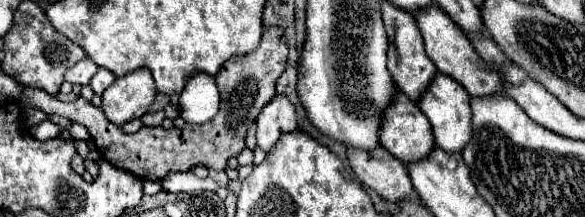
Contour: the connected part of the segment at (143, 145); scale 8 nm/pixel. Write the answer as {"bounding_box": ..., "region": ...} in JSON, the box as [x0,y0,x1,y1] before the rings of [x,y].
{"bounding_box":[21,27,287,181],"region":[[[271,27],[263,33],[263,39],[253,53],[245,57],[227,59],[225,67],[221,67],[221,71],[217,73],[215,83],[221,95],[219,113],[209,123],[185,125],[183,129],[143,127],[137,133],[125,133],[117,125],[109,123],[103,111],[99,113],[99,107],[91,105],[83,97],[77,97],[71,103],[63,103],[41,89],[25,87],[21,101],[25,107],[37,107],[45,113],[55,113],[67,117],[69,121],[85,125],[99,153],[117,169],[129,171],[145,181],[161,181],[169,173],[189,171],[195,165],[205,165],[207,169],[227,169],[227,161],[231,157],[237,157],[245,149],[245,135],[249,125],[257,119],[259,111],[275,97],[275,81],[285,71],[285,65],[287,65],[285,33],[279,27]]]}

